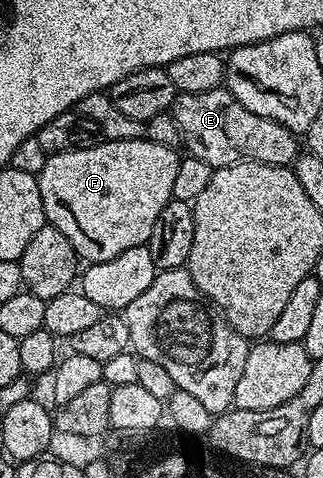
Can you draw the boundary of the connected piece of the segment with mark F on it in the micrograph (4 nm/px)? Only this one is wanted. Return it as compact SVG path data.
M148 137L136 138L135 140L101 140L98 146L79 146L60 150L58 154L48 155L43 164L43 172L36 174L46 223L55 227L59 232L63 232L63 236L67 236L67 240L71 240L78 259L84 260L86 263L111 260L115 256L119 256L119 252L127 252L127 248L146 245L151 236L151 228L155 228L155 220L159 220L159 212L163 212L167 203L174 201L175 172L179 172L179 164L181 163L178 151L167 148L163 144L150 142Z

